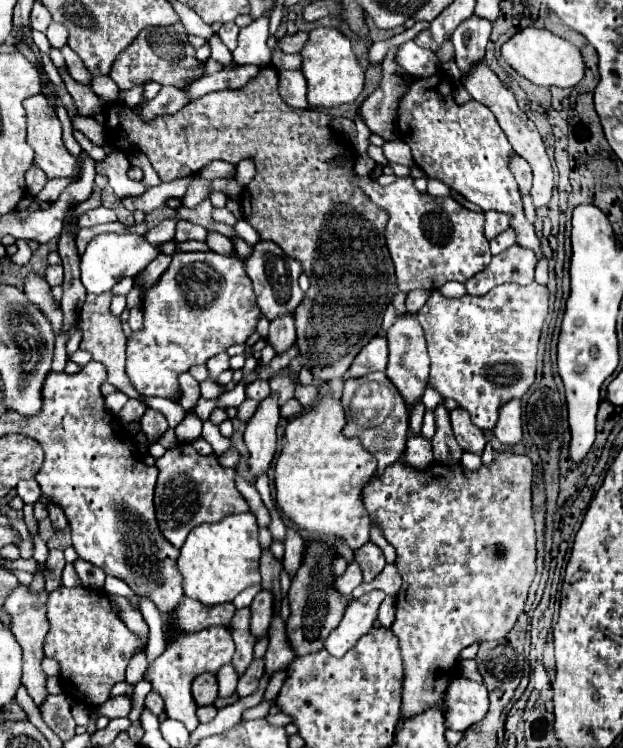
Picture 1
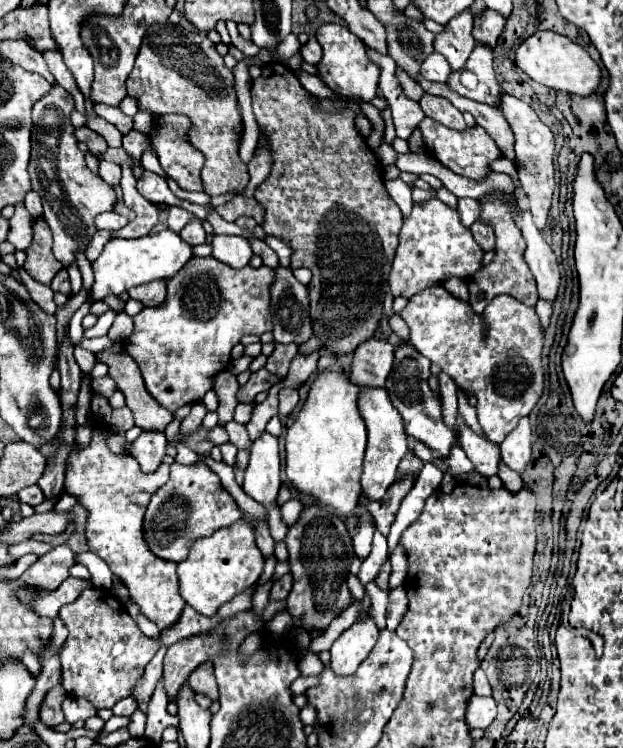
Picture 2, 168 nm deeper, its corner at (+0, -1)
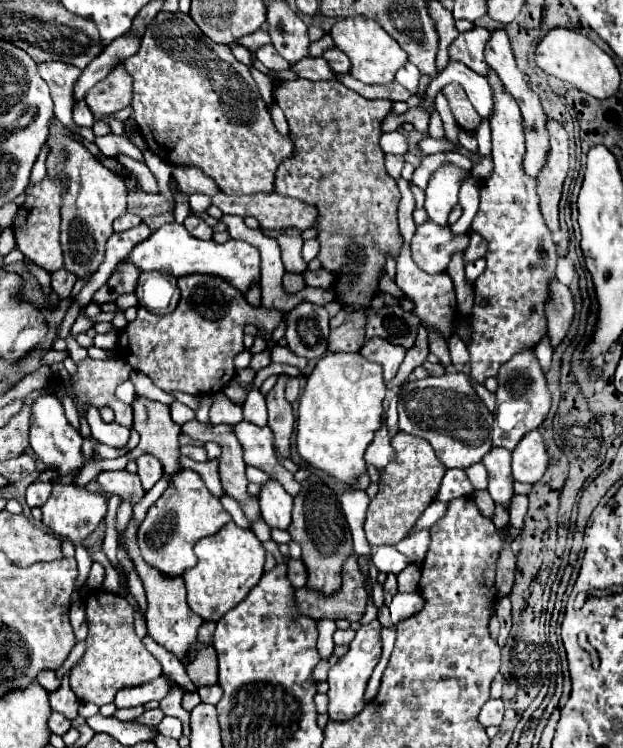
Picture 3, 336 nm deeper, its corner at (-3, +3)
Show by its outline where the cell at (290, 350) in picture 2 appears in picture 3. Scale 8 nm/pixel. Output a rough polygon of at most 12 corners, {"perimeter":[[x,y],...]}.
{"perimeter":[[279,375],[267,393],[269,427],[275,451],[291,459],[291,435],[295,417],[285,401],[283,385]]}

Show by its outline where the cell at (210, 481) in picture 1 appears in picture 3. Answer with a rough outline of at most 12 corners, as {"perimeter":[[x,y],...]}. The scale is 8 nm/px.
{"perimeter":[[195,471],[173,477],[137,531],[165,577],[197,565],[195,543],[229,521]]}

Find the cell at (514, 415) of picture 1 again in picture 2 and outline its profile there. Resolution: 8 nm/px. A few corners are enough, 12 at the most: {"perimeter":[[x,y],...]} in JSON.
{"perimeter":[[528,417],[500,443],[502,461],[522,473],[530,463]]}

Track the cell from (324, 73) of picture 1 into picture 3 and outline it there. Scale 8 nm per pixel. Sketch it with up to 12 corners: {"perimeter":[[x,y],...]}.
{"perimeter":[[367,17],[337,21],[331,37],[351,75],[393,81],[407,53]]}

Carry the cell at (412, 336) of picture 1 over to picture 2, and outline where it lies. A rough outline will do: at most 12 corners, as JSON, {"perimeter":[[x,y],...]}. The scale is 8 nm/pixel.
{"perimeter":[[394,351],[386,389],[406,433],[446,457],[456,431],[428,387],[430,361]]}

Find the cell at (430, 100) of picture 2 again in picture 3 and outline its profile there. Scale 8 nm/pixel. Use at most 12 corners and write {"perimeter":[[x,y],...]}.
{"perimeter":[[457,83],[443,93],[463,131],[475,131],[481,117]]}

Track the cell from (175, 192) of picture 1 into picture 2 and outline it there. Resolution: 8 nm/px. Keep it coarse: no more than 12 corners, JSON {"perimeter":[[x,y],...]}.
{"perimeter":[[122,167],[124,205],[136,213],[112,237],[142,237],[158,221],[158,207],[136,191],[136,177]]}

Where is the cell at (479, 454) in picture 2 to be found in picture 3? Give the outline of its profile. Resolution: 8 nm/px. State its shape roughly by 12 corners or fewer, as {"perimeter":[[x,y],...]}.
{"perimeter":[[491,449],[483,459],[491,499],[509,509],[511,453]]}

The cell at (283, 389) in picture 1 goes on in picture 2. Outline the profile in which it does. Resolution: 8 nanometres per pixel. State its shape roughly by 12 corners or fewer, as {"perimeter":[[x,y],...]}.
{"perimeter":[[282,387],[278,415],[290,415],[298,403],[298,389]]}

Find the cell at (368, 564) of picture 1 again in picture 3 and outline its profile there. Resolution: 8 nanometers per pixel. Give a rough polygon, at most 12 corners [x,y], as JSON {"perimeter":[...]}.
{"perimeter":[[387,575],[383,583],[385,605],[391,605],[391,599],[397,593],[397,577]]}

